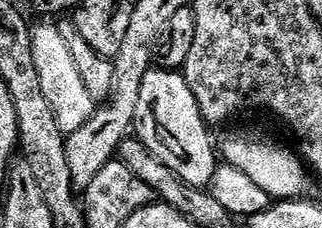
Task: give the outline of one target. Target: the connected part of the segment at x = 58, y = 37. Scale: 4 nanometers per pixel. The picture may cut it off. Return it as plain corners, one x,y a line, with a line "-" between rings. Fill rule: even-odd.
55,25
36,26
32,32
34,48
34,64
38,68
38,81
42,83
42,93
46,96
50,108
54,112
54,120
58,120
58,128
64,135
78,132
90,116
94,116
97,108
95,102
82,81
82,75
74,65
74,59
66,40
62,40
62,32

